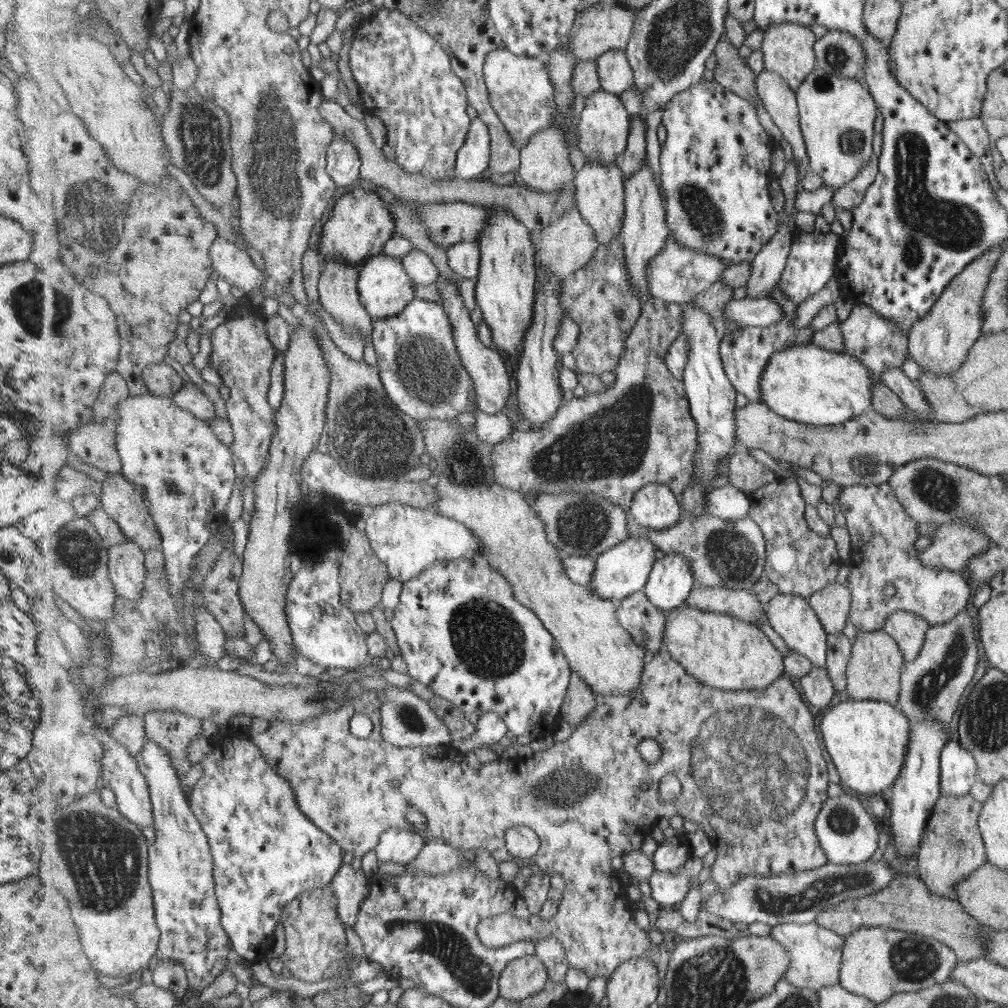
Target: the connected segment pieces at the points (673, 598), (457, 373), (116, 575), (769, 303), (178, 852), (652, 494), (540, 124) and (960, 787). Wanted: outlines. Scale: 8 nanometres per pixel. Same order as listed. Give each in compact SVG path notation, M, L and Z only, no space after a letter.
M666 553L653 566L643 591L662 611L670 612L686 604L695 583L689 557L681 553Z
M416 298L398 316L374 320L373 328L381 380L390 400L400 410L418 422L433 418L456 420L455 416L463 416L463 412L475 415L475 383L463 366L455 343L455 328L445 306Z
M127 540L124 544L111 545L109 552L110 575L118 596L129 598L132 602L141 600L148 574L144 550Z
M765 297L758 300L731 300L725 306L723 321L732 320L735 324L742 324L745 328L771 327L786 318L783 305Z
M148 740L136 760L148 781L155 820L156 839L150 848L149 878L154 890L156 920L162 932L155 958L159 964L180 964L188 977L187 990L203 992L227 968L232 946L222 925L210 837L190 808L189 796L183 793L178 770L166 749Z
M649 483L637 491L629 514L643 527L663 531L681 520L681 503L670 486Z
M507 48L497 49L487 57L484 75L491 104L519 148L527 146L533 134L554 124L558 106L555 86L542 58L519 56Z
M946 742L940 756L941 795L961 797L969 794L977 780L974 758L958 743Z

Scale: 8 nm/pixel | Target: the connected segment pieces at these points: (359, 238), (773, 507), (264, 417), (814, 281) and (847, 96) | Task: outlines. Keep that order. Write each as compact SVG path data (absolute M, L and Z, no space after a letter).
M358 186L342 192L333 205L332 216L324 224L319 243L323 261L343 259L344 263L360 266L370 257L381 255L389 240L396 235L395 218L389 203Z
M777 478L750 492L750 514L762 528L766 538L767 562L765 574L781 593L811 598L817 591L834 583L842 560L838 545L831 537L824 537L807 524L806 507L799 482Z
M247 299L243 304L235 303L227 322L215 328L210 339L212 352L209 365L230 389L226 411L235 440L228 446L234 452L236 472L243 478L255 478L268 462L271 442L277 430L276 410L269 406L267 394L271 388L273 360L278 352L269 340L266 320L259 311L259 304L253 299Z
M812 231L795 236L788 264L783 272L780 288L791 301L805 302L809 296L817 294L821 288L827 286L831 276L837 274L838 252L842 248L842 237L839 234Z
M819 65L796 90L796 96L810 171L821 174L824 185L836 191L850 183L873 156L878 105L866 85L850 76L831 74Z

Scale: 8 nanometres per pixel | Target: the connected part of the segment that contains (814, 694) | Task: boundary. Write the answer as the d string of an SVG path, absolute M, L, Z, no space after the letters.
M813 666L811 672L800 679L800 686L807 702L819 707L822 713L835 703L837 698L835 685L827 667Z

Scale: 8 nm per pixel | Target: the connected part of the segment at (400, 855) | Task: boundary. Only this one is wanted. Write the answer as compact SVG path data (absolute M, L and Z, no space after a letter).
M393 827L386 830L376 848L376 856L380 861L392 861L408 864L415 860L425 848L425 838L411 828Z

